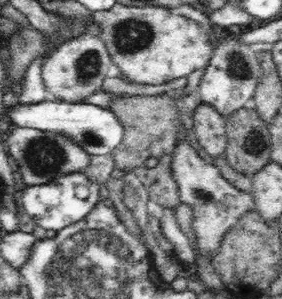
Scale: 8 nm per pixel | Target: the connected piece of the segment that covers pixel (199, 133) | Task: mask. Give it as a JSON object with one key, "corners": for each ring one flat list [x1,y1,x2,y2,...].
{"corners":[[198,102,193,115,193,130,199,144,212,160,224,155,227,146,225,117,206,102]]}

